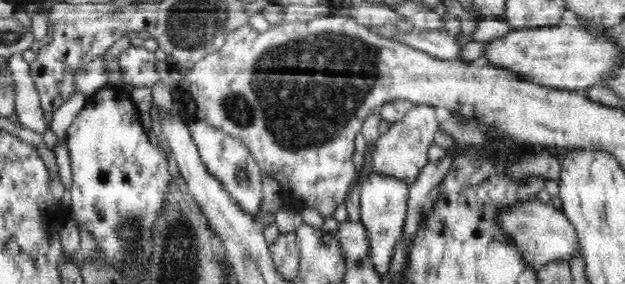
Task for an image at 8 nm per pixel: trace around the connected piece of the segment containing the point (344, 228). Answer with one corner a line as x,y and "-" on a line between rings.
348,218
339,224
335,235
341,243
343,253
345,253
345,262
355,264
369,258
371,243
369,243
369,235
367,235
367,229
365,229
363,222
360,220
351,221

